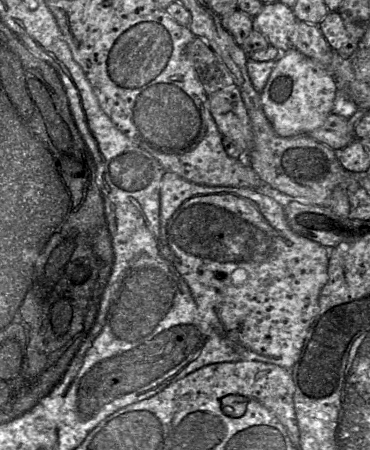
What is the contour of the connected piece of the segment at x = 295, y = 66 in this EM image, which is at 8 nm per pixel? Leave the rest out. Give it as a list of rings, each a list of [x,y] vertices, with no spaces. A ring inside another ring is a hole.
[[[294,48],[280,53],[280,60],[260,92],[263,111],[275,132],[281,137],[308,135],[322,126],[334,111],[338,96],[338,86],[333,75],[319,62]]]

